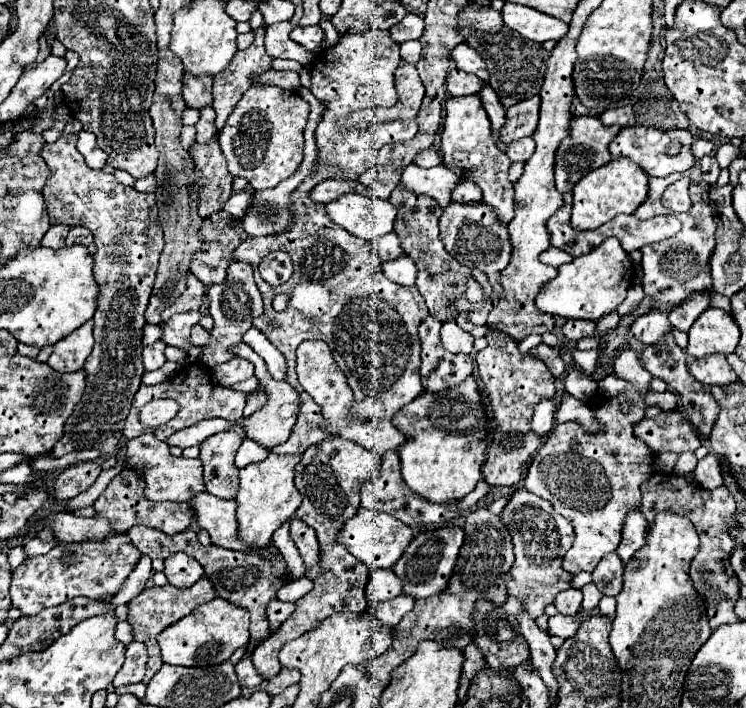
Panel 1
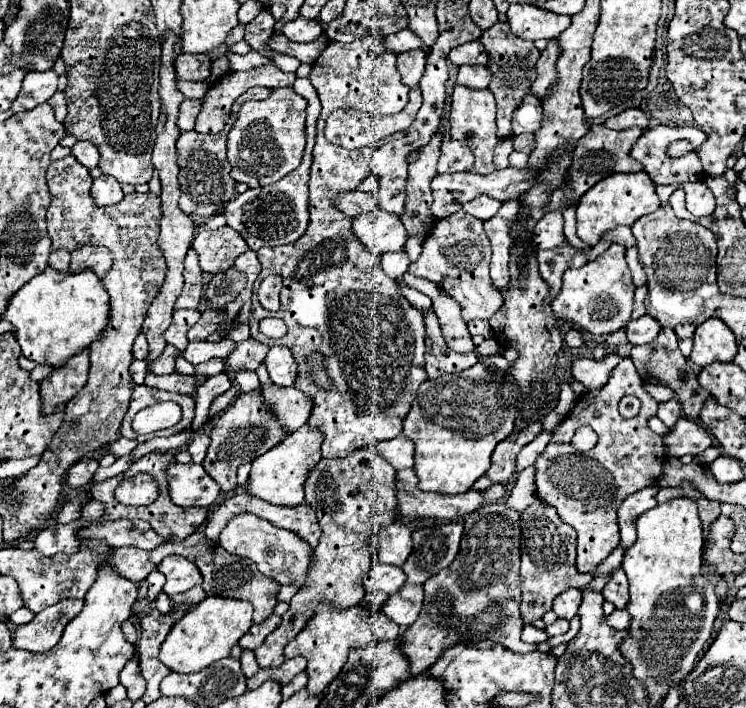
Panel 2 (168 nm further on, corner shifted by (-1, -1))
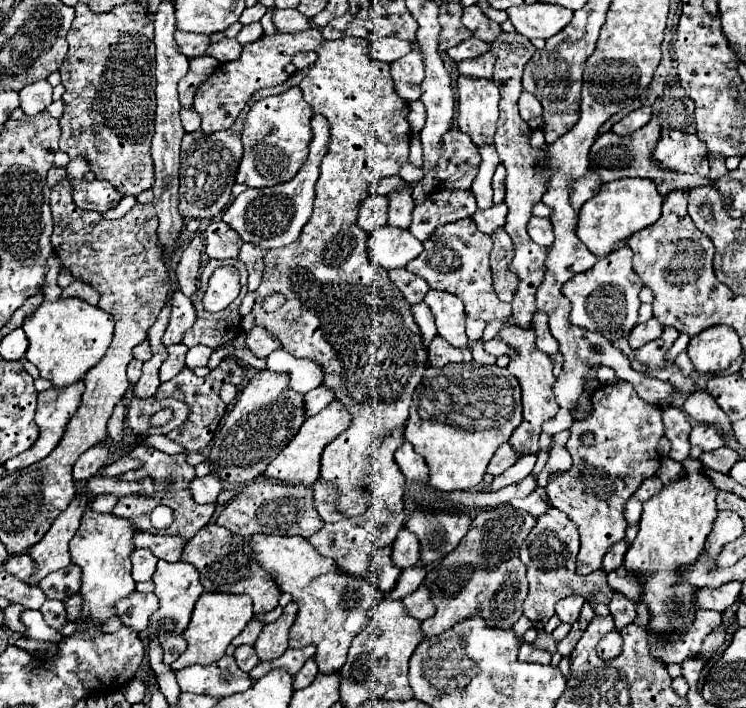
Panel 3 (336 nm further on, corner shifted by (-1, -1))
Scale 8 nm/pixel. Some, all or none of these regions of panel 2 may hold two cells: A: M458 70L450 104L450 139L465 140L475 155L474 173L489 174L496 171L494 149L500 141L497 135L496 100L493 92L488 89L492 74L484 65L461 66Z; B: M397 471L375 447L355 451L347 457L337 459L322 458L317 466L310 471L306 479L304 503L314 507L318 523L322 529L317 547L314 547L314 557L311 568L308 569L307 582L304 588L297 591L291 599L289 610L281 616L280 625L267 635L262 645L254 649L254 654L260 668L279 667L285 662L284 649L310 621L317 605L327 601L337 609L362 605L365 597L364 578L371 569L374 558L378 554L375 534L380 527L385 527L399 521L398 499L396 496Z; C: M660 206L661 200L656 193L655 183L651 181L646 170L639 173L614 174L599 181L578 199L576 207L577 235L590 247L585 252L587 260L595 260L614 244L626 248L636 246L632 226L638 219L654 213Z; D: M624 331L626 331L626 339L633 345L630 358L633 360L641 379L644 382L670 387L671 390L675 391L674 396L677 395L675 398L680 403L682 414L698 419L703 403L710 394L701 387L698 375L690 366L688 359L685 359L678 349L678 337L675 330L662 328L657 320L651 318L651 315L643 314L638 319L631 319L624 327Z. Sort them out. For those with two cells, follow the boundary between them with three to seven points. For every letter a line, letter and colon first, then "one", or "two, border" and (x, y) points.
A: two, border (456, 84), (475, 88), (487, 88)
B: one
C: two, border (631, 227), (625, 225), (617, 226), (606, 232), (596, 244), (590, 247)
D: two, border (662, 328), (651, 342), (633, 346)

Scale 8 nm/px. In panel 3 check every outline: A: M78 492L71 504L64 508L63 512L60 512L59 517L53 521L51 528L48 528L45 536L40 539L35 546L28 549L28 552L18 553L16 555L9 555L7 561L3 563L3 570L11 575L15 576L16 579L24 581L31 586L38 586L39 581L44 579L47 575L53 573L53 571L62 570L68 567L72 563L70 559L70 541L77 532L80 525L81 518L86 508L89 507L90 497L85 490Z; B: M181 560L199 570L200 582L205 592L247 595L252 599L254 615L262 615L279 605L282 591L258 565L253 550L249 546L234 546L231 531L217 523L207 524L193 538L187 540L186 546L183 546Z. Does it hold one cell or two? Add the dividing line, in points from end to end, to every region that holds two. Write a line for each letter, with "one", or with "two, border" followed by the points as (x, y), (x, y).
A: two, border (28, 552), (35, 563), (34, 571), (28, 582)
B: one

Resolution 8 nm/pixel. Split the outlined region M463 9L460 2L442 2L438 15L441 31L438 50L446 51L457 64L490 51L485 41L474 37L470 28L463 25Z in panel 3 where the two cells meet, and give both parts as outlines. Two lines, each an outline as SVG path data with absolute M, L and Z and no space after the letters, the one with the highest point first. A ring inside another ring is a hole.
M442 2L438 15L441 31L438 50L446 51L473 36L470 28L463 25L463 9L463 4L460 2Z
M474 36L446 50L447 55L457 64L465 59L473 59L478 55L486 54L488 51L490 51L490 46Z

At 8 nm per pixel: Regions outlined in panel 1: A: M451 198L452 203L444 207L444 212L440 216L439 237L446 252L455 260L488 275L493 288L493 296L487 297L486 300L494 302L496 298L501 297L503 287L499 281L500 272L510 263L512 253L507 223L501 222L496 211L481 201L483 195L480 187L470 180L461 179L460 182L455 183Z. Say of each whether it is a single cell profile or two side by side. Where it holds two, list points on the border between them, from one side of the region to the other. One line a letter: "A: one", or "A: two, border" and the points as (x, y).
A: two, border (452, 201), (461, 203), (480, 201)

